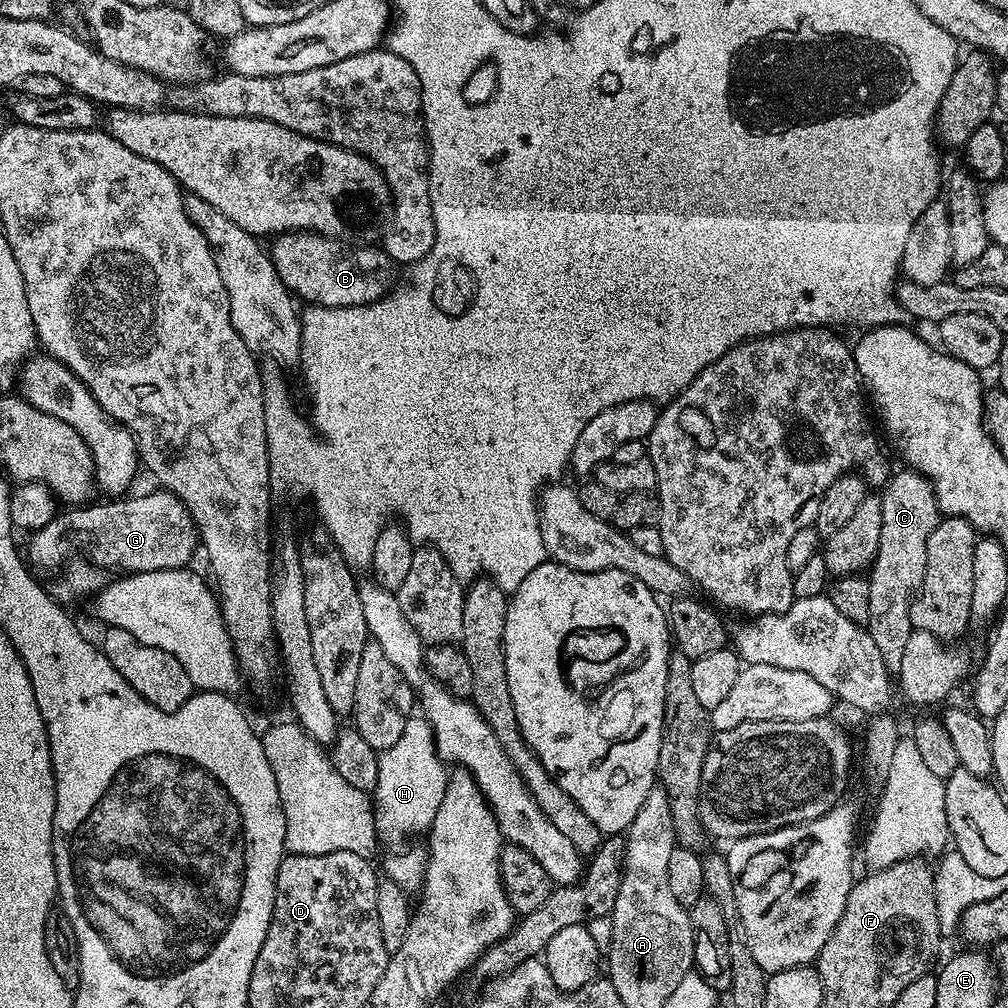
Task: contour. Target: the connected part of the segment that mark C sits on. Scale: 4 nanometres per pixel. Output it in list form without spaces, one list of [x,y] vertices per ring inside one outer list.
[[[915,470],[893,471],[888,477],[887,484],[883,485],[880,501],[882,502],[882,542],[878,544],[878,554],[873,562],[868,576],[870,608],[866,623],[868,633],[874,639],[874,646],[882,653],[882,662],[889,673],[899,675],[902,668],[902,659],[907,639],[914,631],[910,610],[915,593],[919,591],[922,578],[926,574],[926,538],[934,534],[934,526],[942,518],[942,513],[936,495],[932,489],[932,481],[921,476]]]

